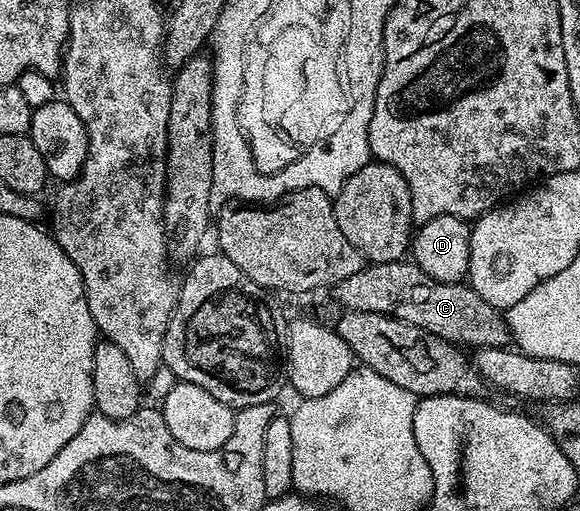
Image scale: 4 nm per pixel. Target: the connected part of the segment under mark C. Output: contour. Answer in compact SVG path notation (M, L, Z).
M414 261L364 265L357 273L345 277L345 281L335 284L333 294L336 301L340 303L340 308L361 313L392 315L395 319L405 321L409 325L417 325L441 337L446 343L454 343L463 349L507 347L512 342L511 327L507 324L504 312L500 308L489 305L489 301L485 301L485 297L478 295L466 282L442 283L429 277L429 273L422 271Z

